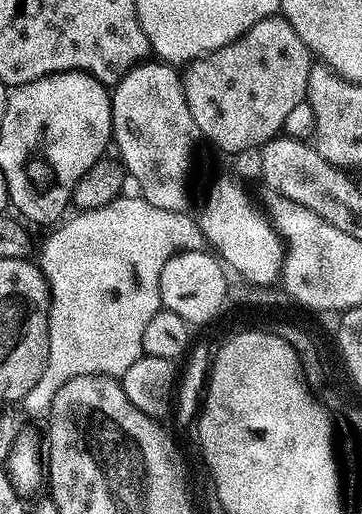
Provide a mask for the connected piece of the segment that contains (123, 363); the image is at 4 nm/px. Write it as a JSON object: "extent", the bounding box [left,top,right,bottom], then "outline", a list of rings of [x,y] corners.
{"extent":[21,197,204,421],"outline":[[[120,197],[104,207],[72,214],[52,230],[56,231],[44,241],[37,256],[39,268],[51,290],[49,357],[41,377],[37,377],[37,385],[33,385],[21,400],[21,407],[39,421],[50,415],[53,397],[57,397],[57,389],[61,389],[65,381],[86,375],[121,377],[125,369],[139,359],[143,354],[141,337],[145,337],[145,325],[149,325],[153,313],[161,309],[159,282],[165,261],[181,251],[204,250],[203,230],[192,216],[190,219],[187,211],[161,209],[142,197],[127,198]]]}

